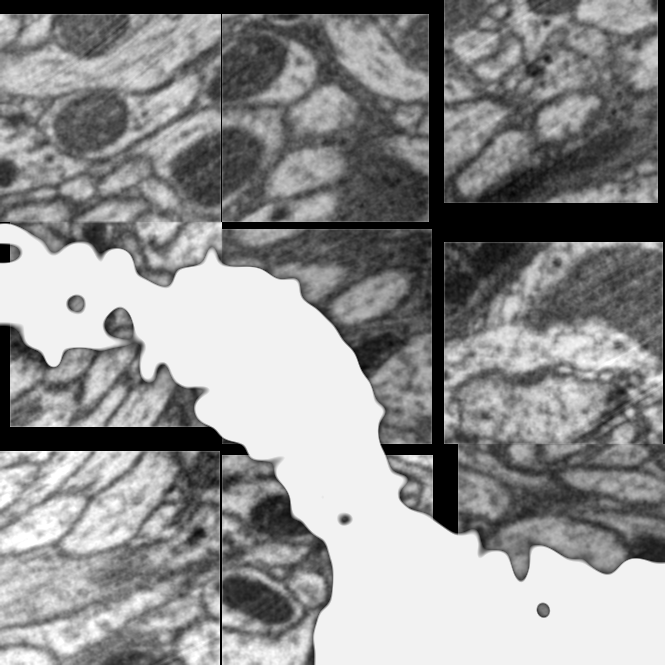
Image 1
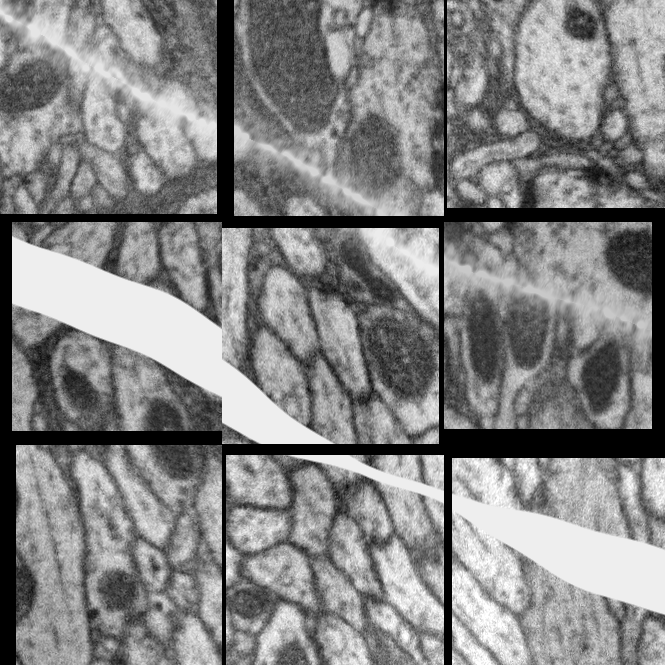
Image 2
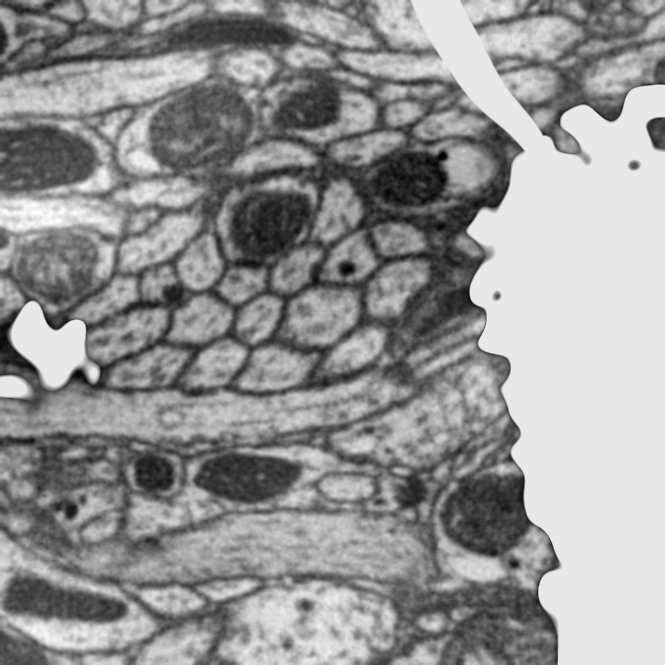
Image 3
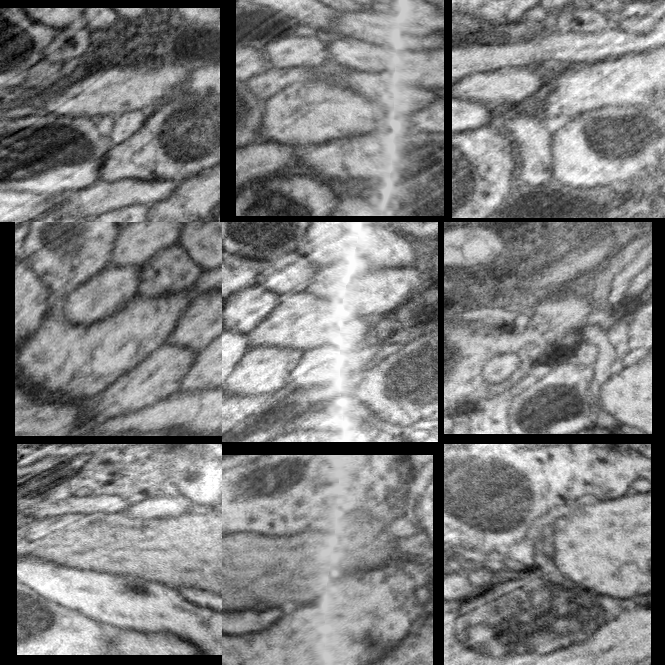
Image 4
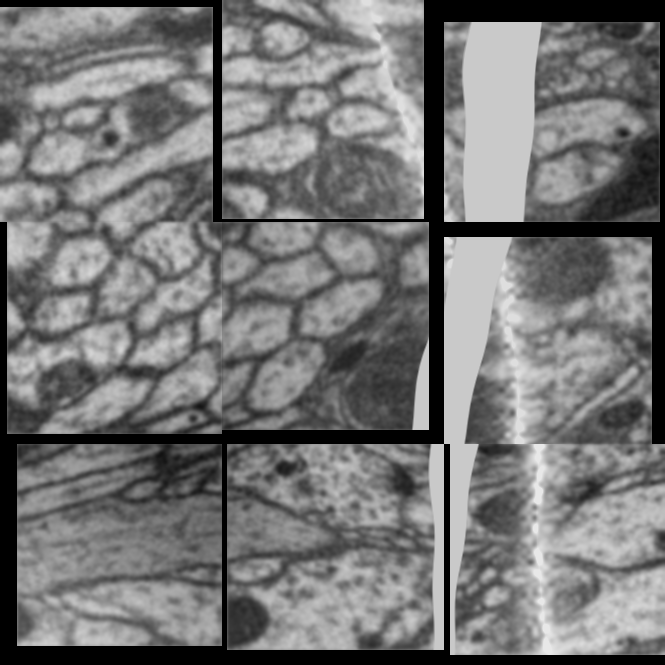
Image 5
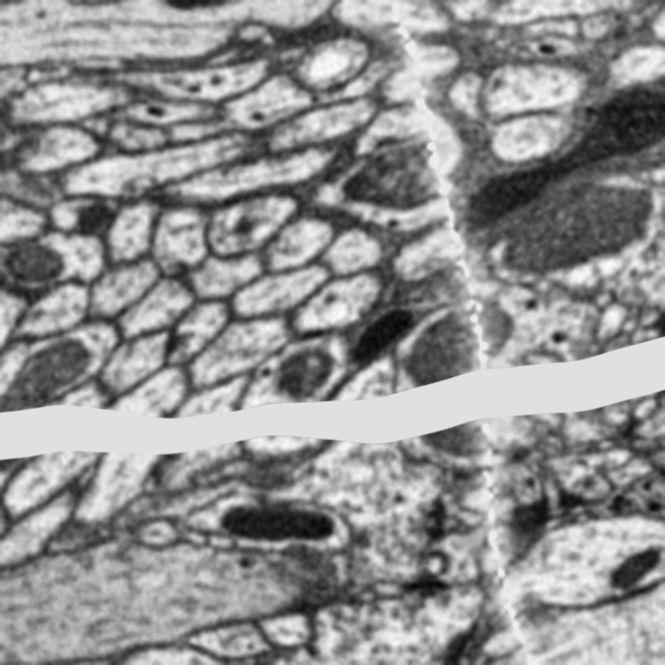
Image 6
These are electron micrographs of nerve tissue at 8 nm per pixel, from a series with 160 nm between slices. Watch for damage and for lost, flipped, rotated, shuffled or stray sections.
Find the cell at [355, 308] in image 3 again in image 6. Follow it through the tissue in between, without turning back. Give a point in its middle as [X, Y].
[247, 342]

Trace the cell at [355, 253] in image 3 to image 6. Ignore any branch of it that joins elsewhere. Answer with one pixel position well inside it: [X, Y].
[274, 294]

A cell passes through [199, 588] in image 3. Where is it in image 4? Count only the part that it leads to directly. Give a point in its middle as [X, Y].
[245, 621]

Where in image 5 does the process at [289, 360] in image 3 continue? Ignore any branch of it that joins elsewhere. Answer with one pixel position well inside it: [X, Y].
[222, 387]

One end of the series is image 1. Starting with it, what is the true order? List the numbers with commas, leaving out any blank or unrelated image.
1, 2, 6, 5, 4, 3

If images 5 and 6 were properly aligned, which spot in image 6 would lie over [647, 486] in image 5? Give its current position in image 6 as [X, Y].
[610, 516]

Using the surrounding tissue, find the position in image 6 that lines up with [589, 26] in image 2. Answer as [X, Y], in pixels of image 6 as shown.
[612, 586]

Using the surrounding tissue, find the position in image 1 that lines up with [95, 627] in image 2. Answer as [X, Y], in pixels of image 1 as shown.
[59, 107]

